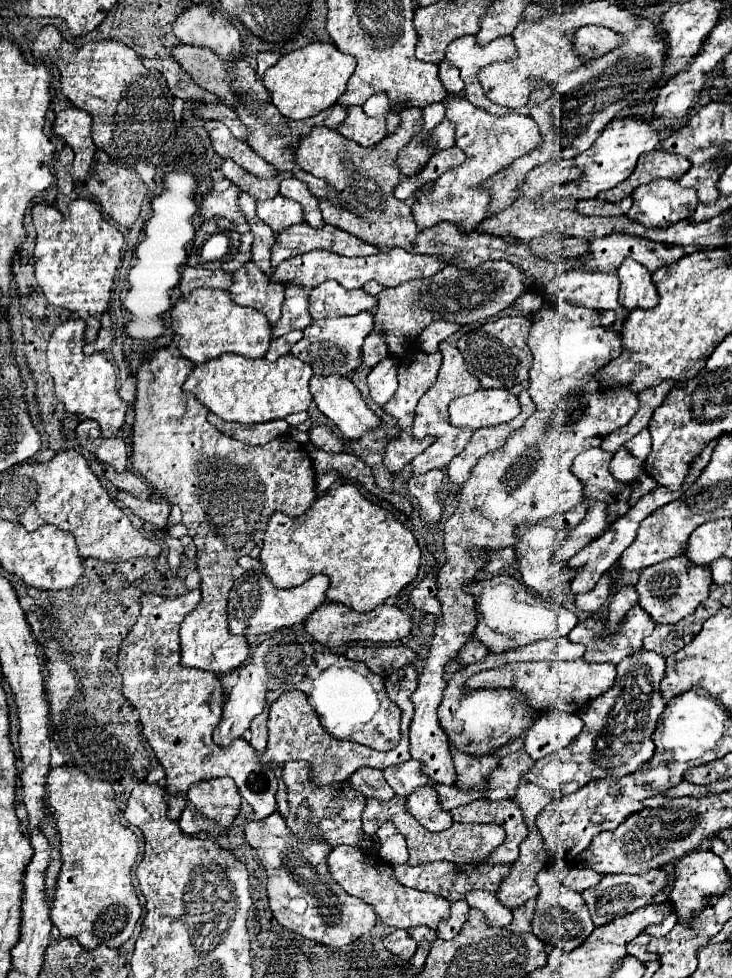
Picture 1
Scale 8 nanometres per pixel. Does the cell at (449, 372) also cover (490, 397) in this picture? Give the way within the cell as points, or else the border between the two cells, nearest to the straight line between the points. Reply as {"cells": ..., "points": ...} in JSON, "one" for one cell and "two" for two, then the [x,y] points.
{"cells":"two","points":[[473,431],[468,427],[454,426],[449,421],[449,405],[454,398],[473,394],[481,387]]}

